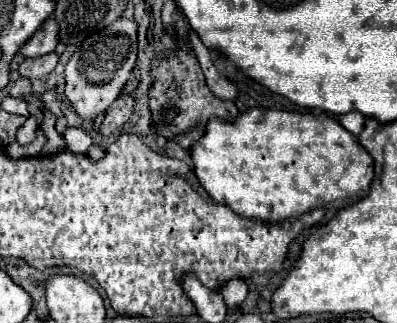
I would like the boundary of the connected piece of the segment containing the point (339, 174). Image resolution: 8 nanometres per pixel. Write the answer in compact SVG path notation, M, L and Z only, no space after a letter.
M250 108L234 122L212 120L212 124L206 126L204 136L190 148L190 152L200 184L216 202L230 206L240 216L270 224L298 218L312 208L346 208L348 204L364 198L374 180L372 156L360 146L354 134L350 134L336 118L326 114L314 116L310 112L300 114Z

